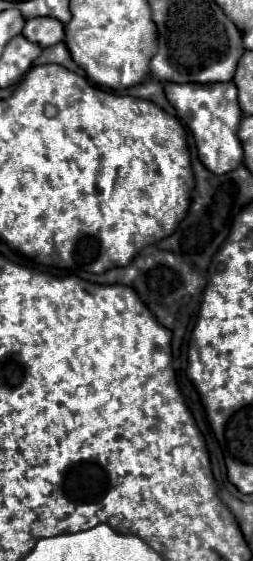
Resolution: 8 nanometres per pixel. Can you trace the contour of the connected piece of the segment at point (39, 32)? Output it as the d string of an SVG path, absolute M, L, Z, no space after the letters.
M34 17L34 19L26 21L22 35L28 41L42 45L42 49L44 49L44 47L56 45L64 39L64 25L52 17Z

